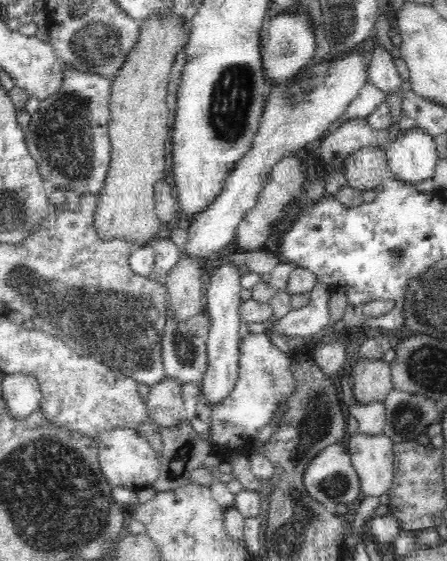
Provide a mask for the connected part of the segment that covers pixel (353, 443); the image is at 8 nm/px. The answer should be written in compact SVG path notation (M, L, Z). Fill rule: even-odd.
M359 430L348 439L350 458L361 479L361 491L366 497L388 493L394 480L394 453L391 437L386 434L368 434Z

